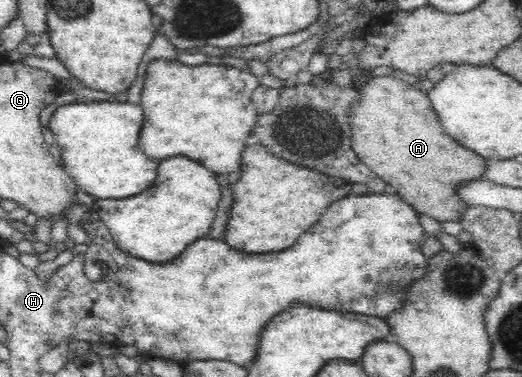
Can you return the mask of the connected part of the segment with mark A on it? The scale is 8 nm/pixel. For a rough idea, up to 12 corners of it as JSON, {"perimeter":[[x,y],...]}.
{"perimeter":[[418,86],[357,87],[352,149],[420,215],[462,222],[486,158]]}

